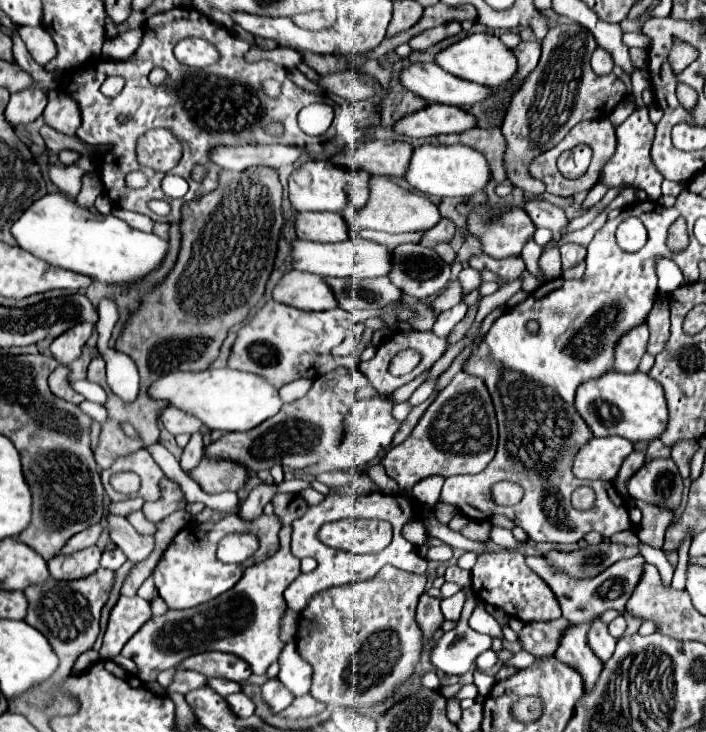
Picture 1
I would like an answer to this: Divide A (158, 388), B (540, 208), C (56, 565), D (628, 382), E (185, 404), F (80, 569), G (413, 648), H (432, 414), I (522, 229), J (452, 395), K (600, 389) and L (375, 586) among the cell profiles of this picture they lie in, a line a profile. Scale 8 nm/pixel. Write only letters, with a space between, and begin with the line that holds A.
A E
B
C F
D K
G L
H J
I

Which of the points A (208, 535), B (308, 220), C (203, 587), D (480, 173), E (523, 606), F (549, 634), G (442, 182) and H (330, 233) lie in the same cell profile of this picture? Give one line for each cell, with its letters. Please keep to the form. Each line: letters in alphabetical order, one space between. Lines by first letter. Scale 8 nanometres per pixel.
A C
B H
D G
E
F

